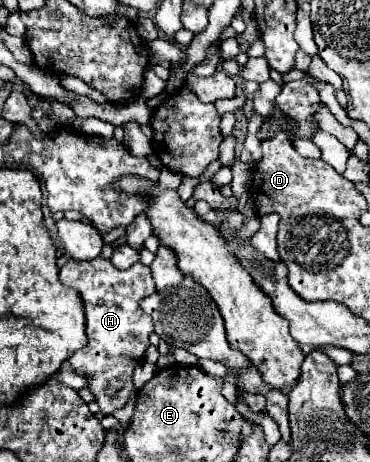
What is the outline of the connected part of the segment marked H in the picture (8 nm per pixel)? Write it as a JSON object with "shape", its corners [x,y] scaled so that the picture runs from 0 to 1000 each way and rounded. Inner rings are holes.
{"shape":[[[262,556],[251,565],[203,565],[186,561],[165,587],[159,587],[165,608],[181,621],[197,621],[219,634],[224,647],[224,669],[230,669],[230,721],[235,721],[235,747],[224,755],[214,755],[192,777],[186,790],[203,807],[219,807],[235,816],[235,842],[257,855],[273,890],[316,890],[332,885],[349,872],[354,851],[365,851],[365,833],[359,833],[359,803],[376,790],[376,781],[386,781],[403,742],[403,725],[414,721],[414,690],[381,673],[376,652],[403,643],[408,634],[419,634],[419,613],[408,604],[408,582],[381,574],[381,569],[359,569],[349,582],[322,587],[300,574],[295,561]]]}

